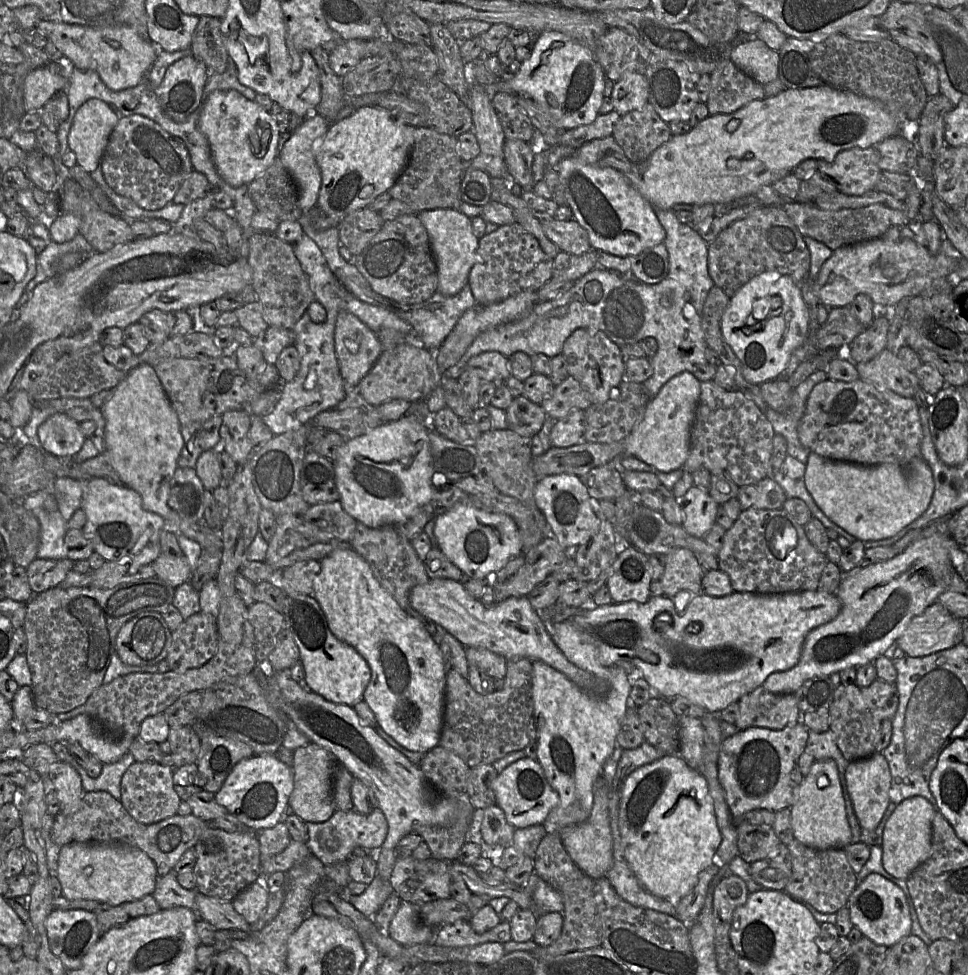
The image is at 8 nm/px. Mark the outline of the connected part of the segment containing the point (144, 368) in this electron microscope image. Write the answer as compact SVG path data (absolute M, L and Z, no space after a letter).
M141 364L131 370L112 390L101 410L105 419L103 453L112 465L117 481L135 490L141 497L143 509L160 515L168 529L197 542L202 549L223 549L220 530L209 528L203 520L189 522L168 505L171 482L185 444L177 414L153 366Z

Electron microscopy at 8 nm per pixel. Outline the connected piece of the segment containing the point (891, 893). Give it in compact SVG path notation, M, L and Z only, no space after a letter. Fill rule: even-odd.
M870 873L858 883L847 906L853 925L878 945L889 948L911 935L912 920L905 893L898 885L878 873Z

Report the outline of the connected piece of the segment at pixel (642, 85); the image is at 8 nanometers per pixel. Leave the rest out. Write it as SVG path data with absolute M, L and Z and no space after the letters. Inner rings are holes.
M628 71L614 83L611 100L614 110L623 116L648 102L648 82L645 74Z

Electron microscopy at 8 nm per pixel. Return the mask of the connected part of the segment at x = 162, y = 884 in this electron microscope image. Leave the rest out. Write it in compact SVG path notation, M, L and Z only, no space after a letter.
M172 870L165 876L157 875L155 890L152 896L160 910L185 907L196 911L196 893L196 890L182 888L177 882L177 873Z

